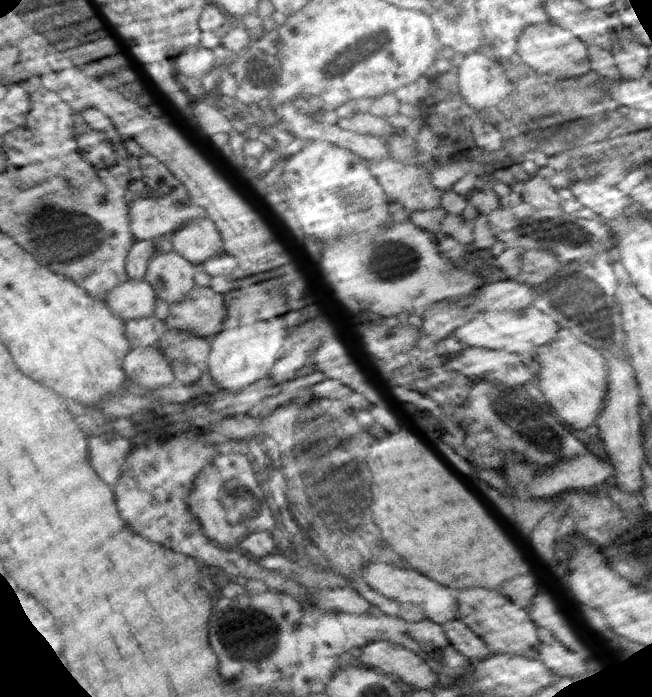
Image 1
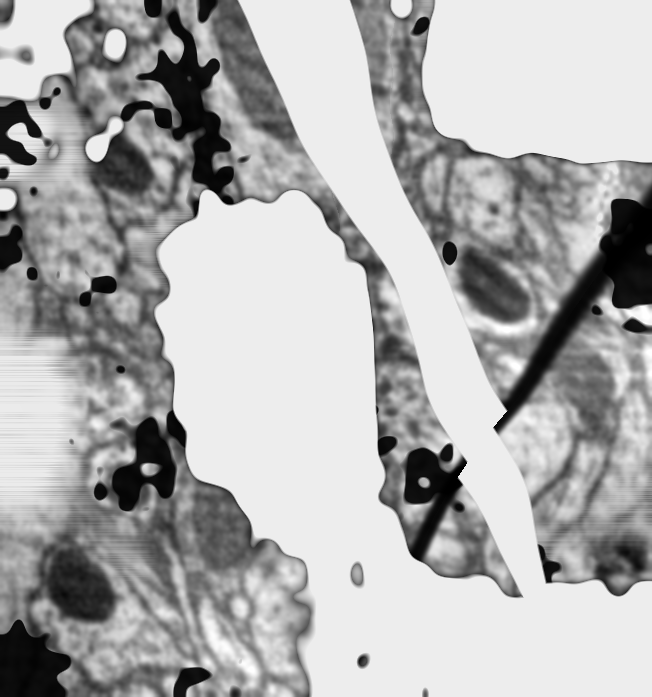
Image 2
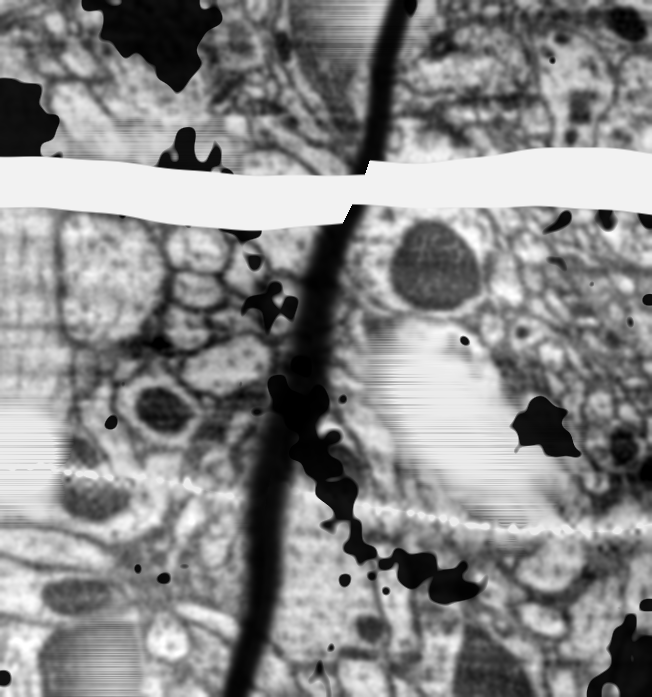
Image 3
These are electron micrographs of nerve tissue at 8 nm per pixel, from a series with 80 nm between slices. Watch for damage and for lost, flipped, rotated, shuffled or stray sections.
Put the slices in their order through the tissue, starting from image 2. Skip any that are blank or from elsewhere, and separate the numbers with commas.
2, 1, 3

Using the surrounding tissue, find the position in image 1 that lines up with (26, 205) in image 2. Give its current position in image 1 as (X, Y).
(2, 340)

